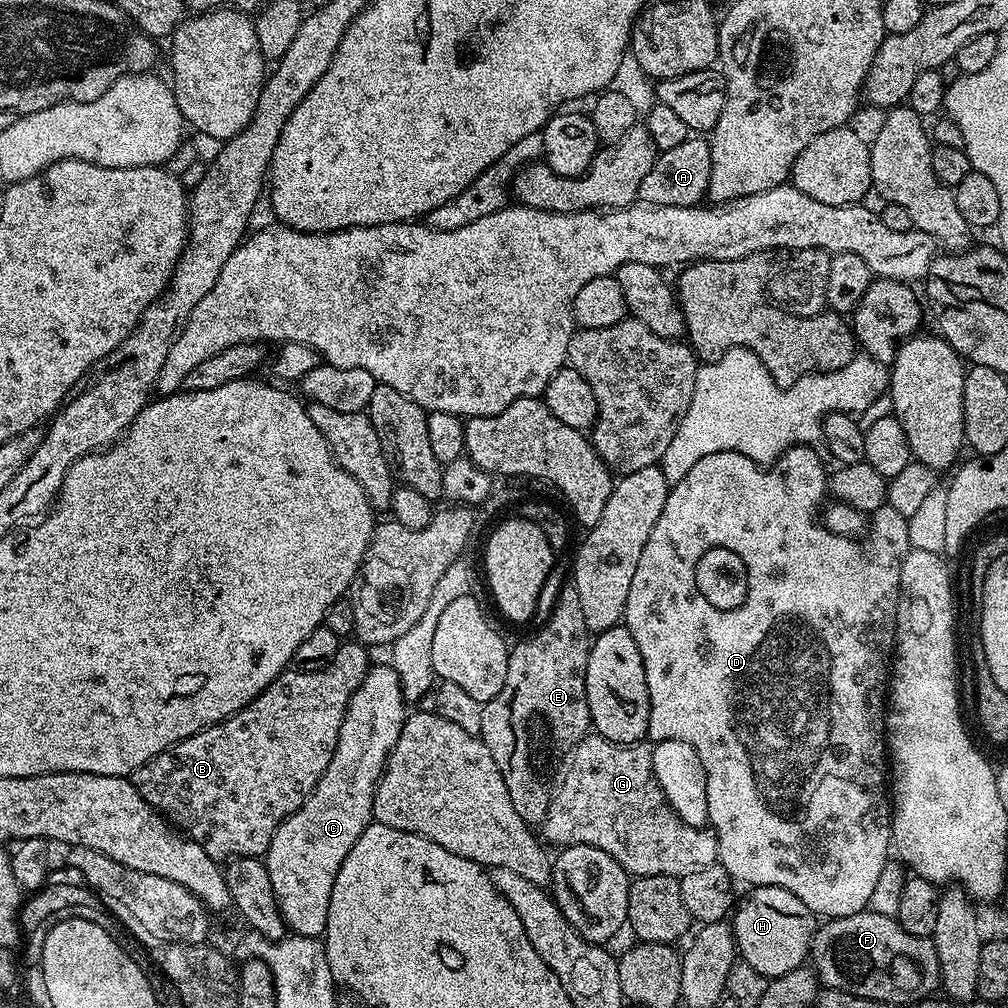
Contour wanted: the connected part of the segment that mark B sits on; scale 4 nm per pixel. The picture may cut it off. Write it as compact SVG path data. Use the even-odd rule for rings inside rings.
M344 642L338 654L334 654L334 662L323 670L284 671L254 698L254 702L242 706L242 710L230 718L190 738L182 738L182 742L162 750L149 764L138 766L130 777L132 784L150 807L189 840L198 842L198 846L217 862L227 862L237 856L263 857L276 827L306 803L314 786L318 786L318 778L322 778L326 766L330 766L346 706L369 670L368 652L369 649L359 642Z

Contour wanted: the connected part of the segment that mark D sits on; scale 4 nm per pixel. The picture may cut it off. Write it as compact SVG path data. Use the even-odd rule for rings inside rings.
M793 446L787 452L783 452L774 463L767 466L755 464L746 454L737 452L719 452L718 454L706 454L706 458L698 458L694 462L694 467L686 473L686 478L675 481L669 487L666 506L662 506L662 514L658 522L654 522L654 530L650 530L650 538L646 542L646 547L642 549L642 558L638 558L638 570L634 570L634 582L630 582L630 594L626 597L626 610L624 611L623 627L634 634L634 642L638 642L638 654L642 654L642 666L646 674L646 686L650 694L650 718L648 719L647 739L652 742L666 739L682 739L694 746L698 752L699 758L706 770L706 799L709 803L708 824L711 831L716 833L718 842L718 862L731 874L733 881L740 880L747 886L778 886L782 890L790 890L800 901L802 906L806 906L812 911L812 915L817 918L835 918L838 916L849 916L858 914L868 908L870 902L870 893L878 882L878 874L882 874L882 866L886 866L890 859L890 849L892 848L892 805L890 803L890 784L886 779L886 693L890 688L890 665L896 647L896 611L898 610L898 594L892 592L894 588L900 588L900 567L904 561L904 555L909 552L908 547L908 518L898 514L898 510L890 507L882 507L877 512L871 513L866 529L866 539L868 546L864 550L859 543L859 539L850 536L839 536L830 530L824 528L823 523L818 519L818 513L826 500L828 492L829 473L824 473L824 464L820 461L820 456L816 453L817 449L812 446ZM711 548L725 548L734 550L742 562L746 562L746 574L748 575L748 593L746 602L734 610L718 610L702 598L702 594L696 585L696 567L698 558L706 554L706 550Z

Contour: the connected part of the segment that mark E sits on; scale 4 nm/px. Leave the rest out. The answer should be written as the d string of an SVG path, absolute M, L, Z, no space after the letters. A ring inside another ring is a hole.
M565 584L552 604L548 621L533 636L511 645L506 682L502 682L502 690L498 690L498 694L482 710L479 737L484 741L486 750L490 750L498 770L502 770L502 782L506 782L506 791L510 794L510 802L514 802L514 810L518 810L518 818L522 818L530 826L543 825L548 813L553 790L550 783L553 779L552 767L556 763L557 767L581 738L589 735L592 728L590 706L586 702L586 662L590 658L594 636L586 626L575 584Z

